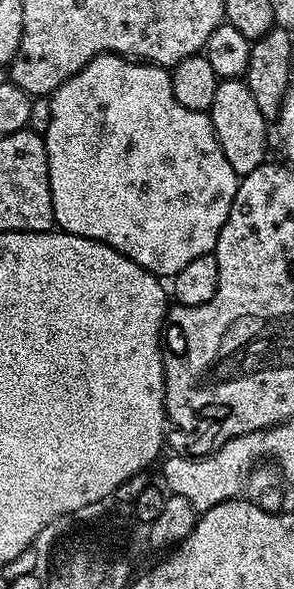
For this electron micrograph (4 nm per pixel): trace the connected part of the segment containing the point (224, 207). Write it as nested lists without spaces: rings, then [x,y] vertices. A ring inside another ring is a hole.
[[[98,55],[77,73],[73,73],[73,77],[66,79],[56,91],[51,92],[49,98],[52,120],[49,121],[45,142],[49,161],[49,189],[58,230],[109,245],[117,249],[117,253],[137,261],[137,265],[160,277],[173,277],[181,269],[185,269],[189,261],[194,261],[202,255],[210,255],[218,248],[219,231],[229,217],[229,209],[237,197],[241,176],[233,169],[233,165],[229,165],[229,161],[225,161],[225,153],[221,153],[221,145],[217,141],[210,114],[185,109],[185,105],[181,105],[181,101],[173,97],[171,72],[168,68],[146,61],[136,61],[125,55]]]

